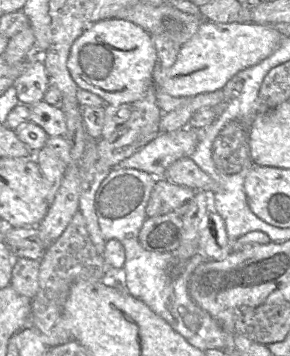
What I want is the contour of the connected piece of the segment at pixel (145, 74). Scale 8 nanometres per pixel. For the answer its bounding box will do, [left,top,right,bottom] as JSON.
[67,18,156,106]

